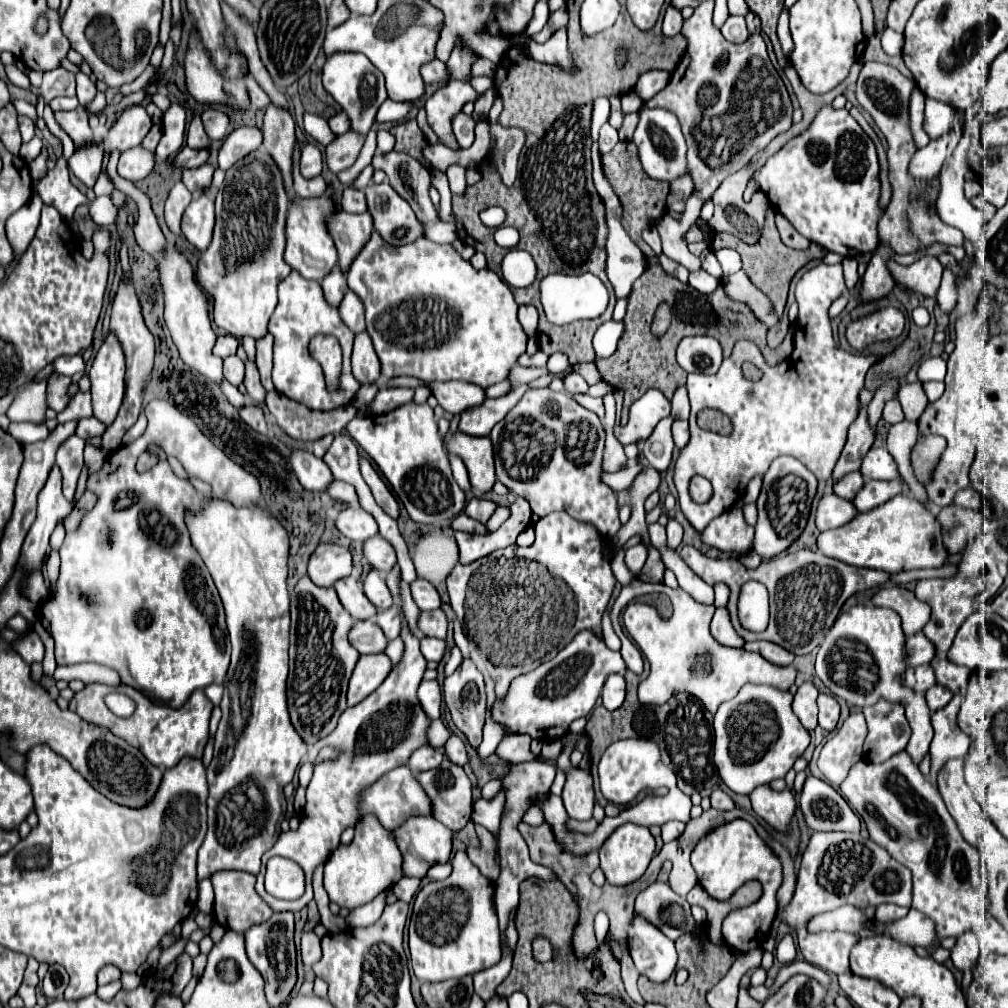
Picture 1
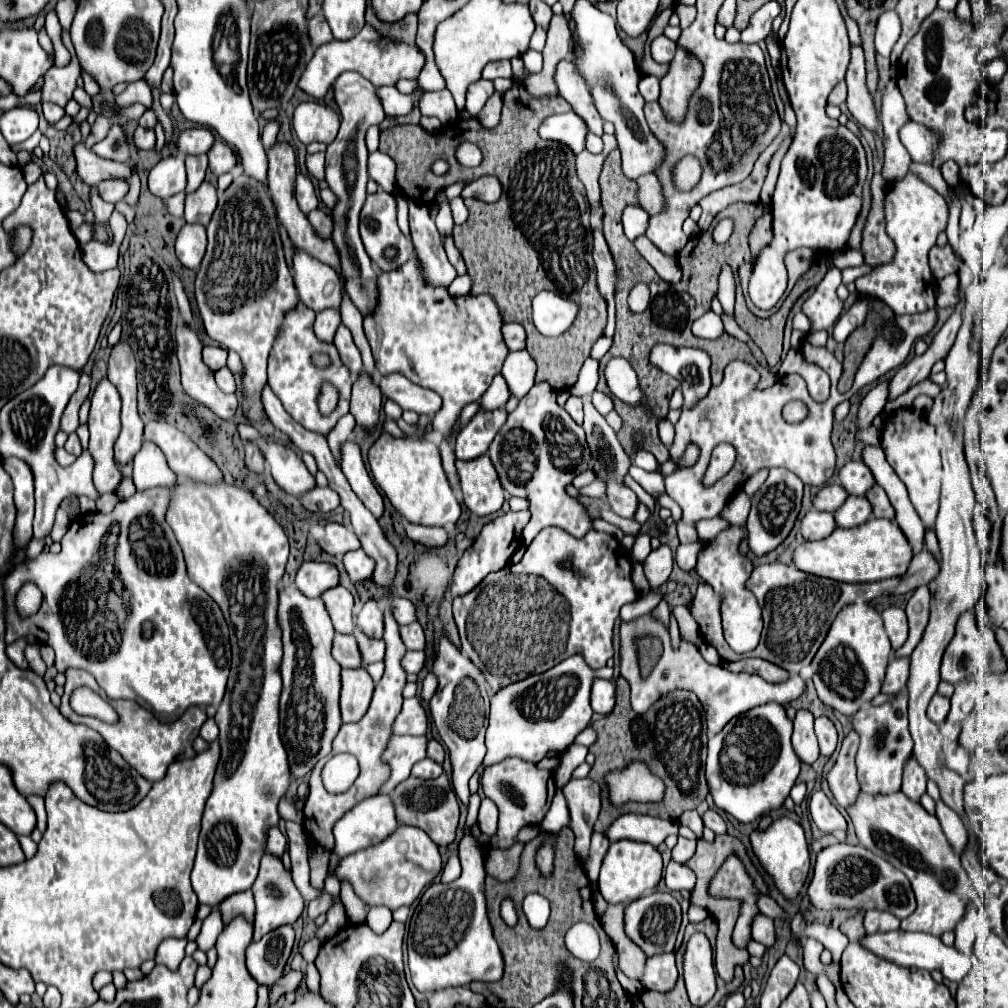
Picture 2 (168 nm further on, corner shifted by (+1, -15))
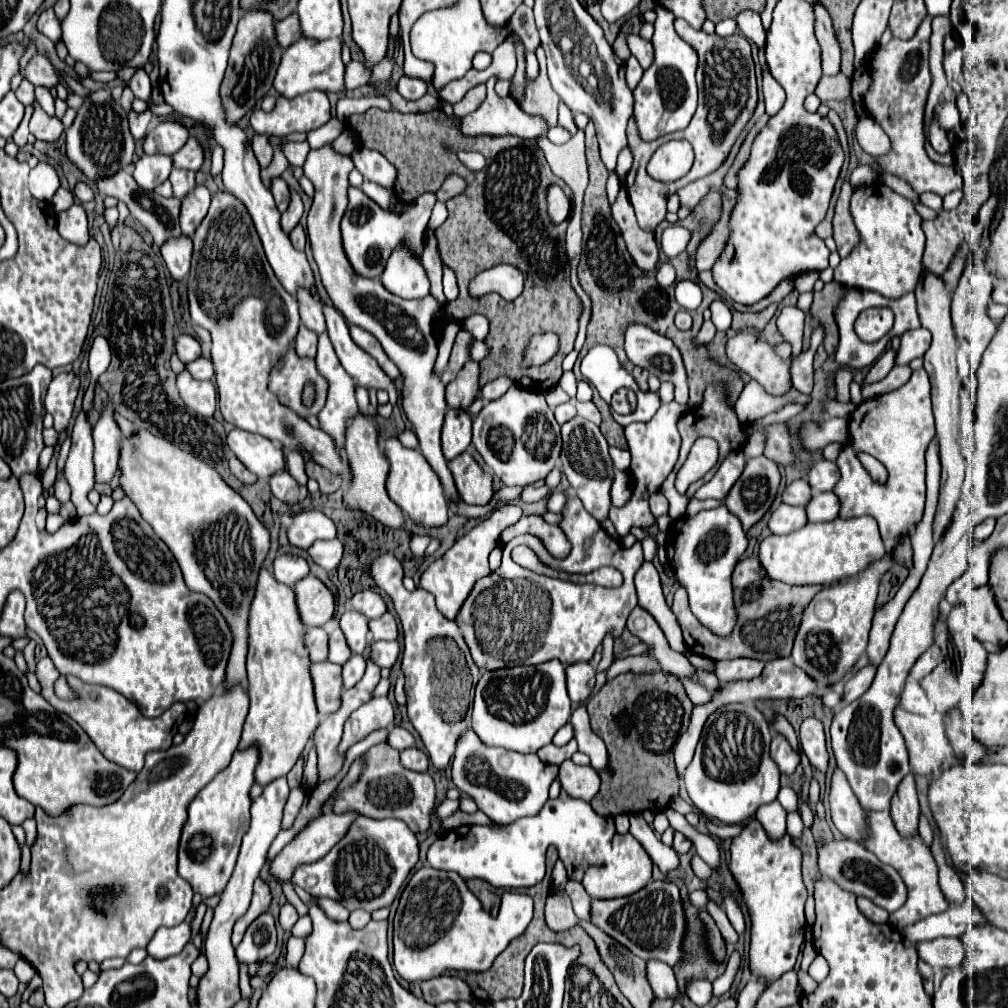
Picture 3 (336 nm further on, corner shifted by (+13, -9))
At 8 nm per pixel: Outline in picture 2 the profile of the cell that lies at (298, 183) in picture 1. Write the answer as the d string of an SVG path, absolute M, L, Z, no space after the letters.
M316 208L316 210L312 210L308 214L308 222L312 224L312 228L314 228L318 238L326 240L330 236L330 232L332 232L332 216L330 214L324 214L322 210Z

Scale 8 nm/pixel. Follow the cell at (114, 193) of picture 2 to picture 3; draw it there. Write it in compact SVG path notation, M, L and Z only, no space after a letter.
M78 182L76 188L74 188L74 194L76 194L76 198L80 198L82 202L94 200L94 190L92 190L92 186L86 184L86 182Z

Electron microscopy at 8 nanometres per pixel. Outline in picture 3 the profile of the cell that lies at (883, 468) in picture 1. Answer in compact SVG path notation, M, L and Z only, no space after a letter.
M820 460L818 464L812 466L812 470L808 474L808 482L814 492L834 490L838 478L840 478L840 472L836 470L836 464L830 460Z

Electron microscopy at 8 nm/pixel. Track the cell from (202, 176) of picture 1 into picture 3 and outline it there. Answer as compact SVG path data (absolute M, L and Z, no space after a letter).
M196 186L192 194L186 194L182 198L182 208L180 208L180 226L182 234L192 236L202 218L206 216L210 206L210 192L206 186Z

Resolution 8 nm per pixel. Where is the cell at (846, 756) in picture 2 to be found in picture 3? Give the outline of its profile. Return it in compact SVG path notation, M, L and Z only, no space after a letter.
M836 768L830 782L830 810L834 826L850 840L864 840L864 810L854 796L846 774Z

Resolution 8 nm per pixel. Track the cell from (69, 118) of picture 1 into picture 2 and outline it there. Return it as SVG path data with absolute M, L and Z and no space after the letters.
M82 142L74 146L74 154L78 162L78 174L90 186L96 186L102 180L114 180L114 178L130 180L132 176L132 168L128 164L116 164L112 160L104 160L96 156L92 150L88 150Z

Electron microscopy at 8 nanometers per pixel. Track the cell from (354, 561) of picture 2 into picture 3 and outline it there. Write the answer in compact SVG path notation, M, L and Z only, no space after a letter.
M318 540L308 548L308 554L312 556L312 560L322 566L324 570L334 570L340 566L342 562L342 554L344 554L344 546L340 540Z

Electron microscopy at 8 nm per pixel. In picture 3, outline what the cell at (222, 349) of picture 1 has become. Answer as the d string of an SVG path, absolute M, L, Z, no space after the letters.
M182 334L176 340L176 352L178 352L178 358L184 364L188 364L188 362L192 362L192 360L202 356L202 346L200 346L200 342L196 338L192 338L188 334Z

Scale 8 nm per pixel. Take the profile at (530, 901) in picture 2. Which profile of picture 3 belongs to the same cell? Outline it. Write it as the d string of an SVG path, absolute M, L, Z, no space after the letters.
M430 866L416 870L416 874L410 878L408 886L402 892L394 916L394 968L398 970L398 974L408 982L422 982L442 976L448 970L464 970L464 972L488 970L496 960L496 956L510 944L510 940L514 940L526 930L534 914L534 902L528 894L506 891L501 897L498 918L492 918L488 912L484 912L480 900L468 890L466 880L460 878L460 874L434 870Z

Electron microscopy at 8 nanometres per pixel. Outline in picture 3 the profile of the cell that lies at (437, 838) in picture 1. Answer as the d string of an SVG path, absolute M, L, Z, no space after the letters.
M360 816L348 834L324 858L296 866L292 882L312 896L328 896L332 900L338 900L348 910L364 908L368 912L374 912L378 908L392 906L418 858L418 840L404 822L398 818L372 820L368 816Z

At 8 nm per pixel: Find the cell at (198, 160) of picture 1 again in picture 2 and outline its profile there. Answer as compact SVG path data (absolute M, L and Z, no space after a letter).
M182 156L162 158L148 174L148 188L154 196L166 200L186 188L186 170Z

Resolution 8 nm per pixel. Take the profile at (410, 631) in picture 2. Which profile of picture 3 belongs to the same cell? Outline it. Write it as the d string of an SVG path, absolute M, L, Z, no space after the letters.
M386 612L382 618L376 618L376 620L370 620L370 638L372 640L396 640L398 638L398 624L396 624L396 618Z

